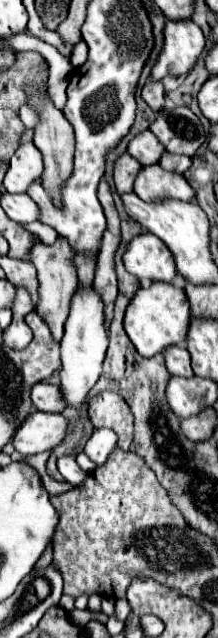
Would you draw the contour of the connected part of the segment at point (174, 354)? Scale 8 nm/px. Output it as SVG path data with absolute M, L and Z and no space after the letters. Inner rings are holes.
M170 345L164 351L164 359L166 359L166 367L170 371L170 375L178 375L178 377L192 377L192 367L190 367L190 355L184 347L180 345Z

